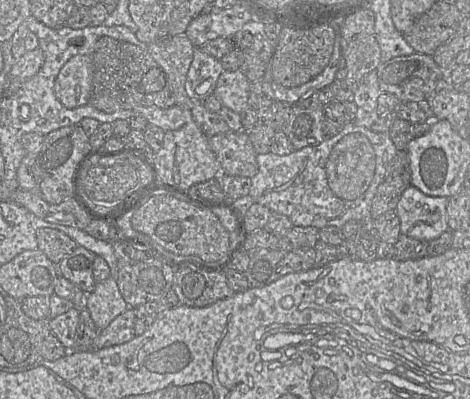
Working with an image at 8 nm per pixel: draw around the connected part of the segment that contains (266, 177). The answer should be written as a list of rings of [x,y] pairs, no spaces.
[[[354,123],[346,124],[342,126],[342,130],[337,135],[332,138],[325,138],[318,145],[307,146],[299,150],[294,150],[288,155],[277,155],[271,151],[265,154],[258,154],[258,171],[256,175],[251,178],[251,189],[249,195],[252,197],[254,202],[268,207],[271,212],[279,213],[288,217],[293,226],[310,226],[317,229],[321,229],[326,226],[342,227],[349,220],[360,221],[370,215],[373,197],[396,153],[397,148],[391,140],[389,133],[374,132],[366,127],[355,125]]]

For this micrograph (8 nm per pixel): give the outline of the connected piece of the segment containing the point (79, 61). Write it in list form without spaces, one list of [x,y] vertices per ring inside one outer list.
[[[78,54],[71,57],[56,77],[54,84],[56,98],[69,109],[88,104],[92,78],[92,56]]]

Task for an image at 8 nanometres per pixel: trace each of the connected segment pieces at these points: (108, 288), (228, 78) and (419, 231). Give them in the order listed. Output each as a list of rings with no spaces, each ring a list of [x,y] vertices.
[[[114,277],[97,282],[94,290],[86,294],[83,308],[86,309],[99,331],[128,309]]]
[[[240,69],[223,70],[213,94],[222,106],[240,114],[249,106],[250,82]]]
[[[410,185],[402,194],[396,213],[400,220],[400,233],[415,239],[430,242],[449,230],[447,222],[446,197],[428,196],[416,187]]]

